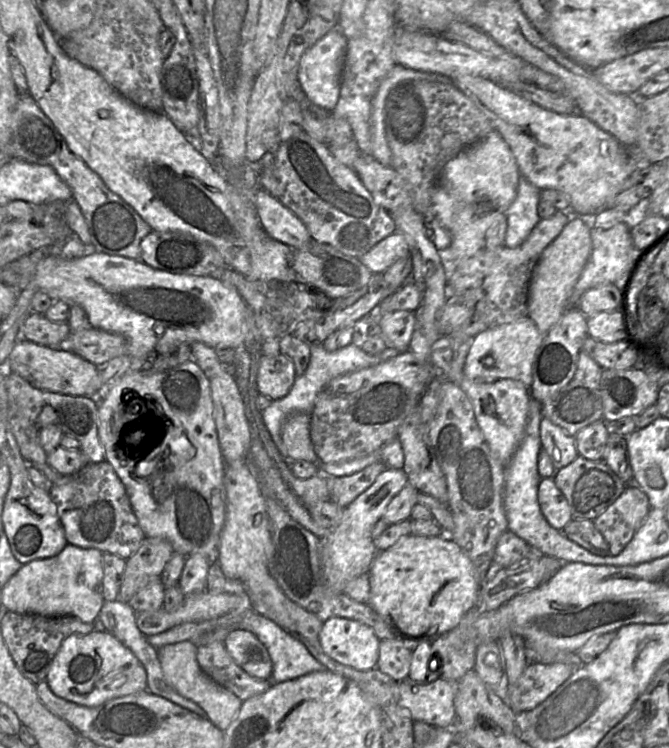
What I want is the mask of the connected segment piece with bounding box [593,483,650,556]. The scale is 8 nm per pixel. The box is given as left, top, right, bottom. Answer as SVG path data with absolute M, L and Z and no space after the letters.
M634 483L593 520L609 545L609 555L618 555L633 538L649 513L647 495Z

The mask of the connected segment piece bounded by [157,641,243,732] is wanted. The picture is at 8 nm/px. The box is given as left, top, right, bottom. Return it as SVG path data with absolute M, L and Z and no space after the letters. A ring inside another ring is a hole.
M183 641L161 646L157 654L167 683L179 695L201 707L206 713L206 718L224 732L236 717L243 701L202 671L196 658L197 646L191 641Z

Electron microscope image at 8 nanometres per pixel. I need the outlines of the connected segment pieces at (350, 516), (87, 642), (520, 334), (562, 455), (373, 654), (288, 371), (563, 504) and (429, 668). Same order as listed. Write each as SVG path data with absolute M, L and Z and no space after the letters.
M386 468L367 490L344 508L341 522L324 538L321 538L322 574L333 591L344 592L351 580L369 573L378 553L371 536L372 529L382 518L391 500L408 483L403 468Z
M107 631L73 634L59 647L45 681L58 697L85 707L147 690L145 668L133 652Z
M527 316L509 324L488 328L472 338L463 374L468 379L479 383L511 379L529 387L532 381L534 355L544 335Z
M542 417L540 423L540 443L556 471L570 464L578 456L575 437L568 435L545 417Z
M341 617L329 618L323 622L319 641L329 657L345 666L361 671L377 666L381 640L364 623Z
M284 354L261 356L256 376L259 394L271 401L288 394L296 378L293 361Z
M553 477L541 478L537 496L541 513L553 528L562 530L573 519L570 506Z
M423 642L412 648L408 679L417 683L430 683L441 678L441 661L433 653L431 643Z

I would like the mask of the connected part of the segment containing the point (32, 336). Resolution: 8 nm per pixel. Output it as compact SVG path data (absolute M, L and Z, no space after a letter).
M30 312L20 326L19 339L51 348L60 348L69 333L68 321L50 321L42 314Z

